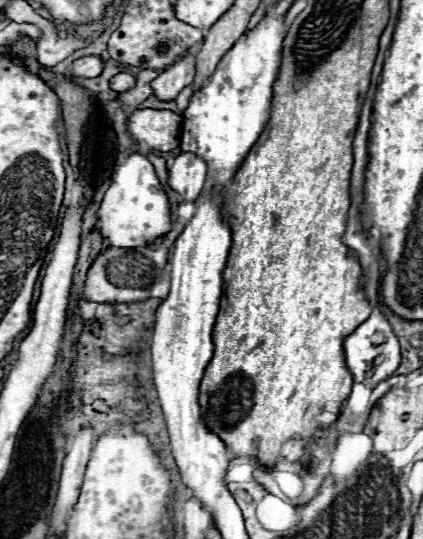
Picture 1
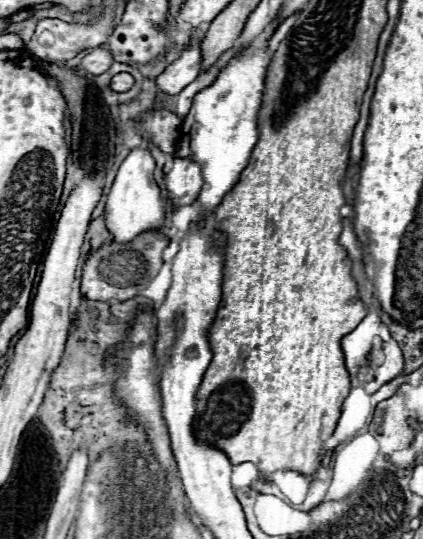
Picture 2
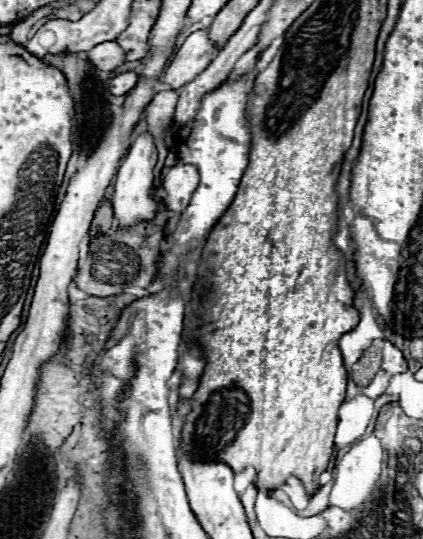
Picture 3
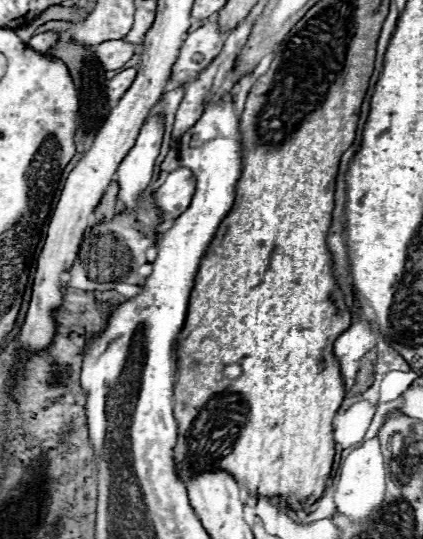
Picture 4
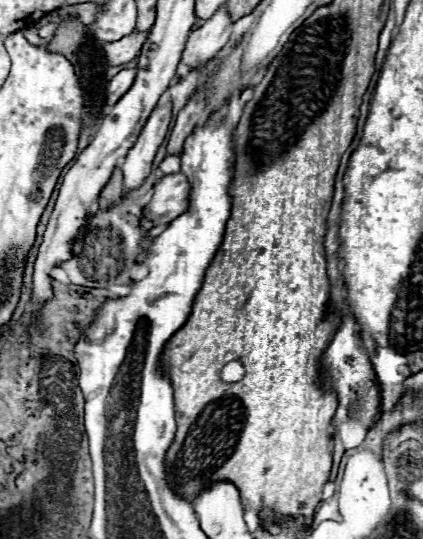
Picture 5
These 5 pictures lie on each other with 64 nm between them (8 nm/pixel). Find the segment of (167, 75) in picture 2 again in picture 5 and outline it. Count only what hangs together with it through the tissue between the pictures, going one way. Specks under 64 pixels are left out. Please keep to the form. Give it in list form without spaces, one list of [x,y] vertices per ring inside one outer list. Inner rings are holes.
[[[222,6],[212,18],[206,20],[204,26],[190,32],[188,42],[182,52],[182,64],[190,70],[202,68],[198,64],[206,64],[220,54],[220,50],[228,44],[232,34],[232,20],[226,16],[226,8]]]

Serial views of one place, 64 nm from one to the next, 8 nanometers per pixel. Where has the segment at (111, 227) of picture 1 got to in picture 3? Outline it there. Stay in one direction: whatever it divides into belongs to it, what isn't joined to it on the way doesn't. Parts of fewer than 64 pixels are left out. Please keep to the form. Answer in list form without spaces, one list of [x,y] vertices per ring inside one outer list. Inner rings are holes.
[[[148,132],[140,134],[136,142],[130,146],[128,156],[122,160],[122,166],[118,168],[116,174],[116,184],[114,184],[114,194],[112,194],[112,210],[114,210],[114,222],[116,228],[130,228],[140,222],[150,222],[158,214],[158,202],[154,200],[154,170],[156,166],[156,148],[152,142],[152,136]]]

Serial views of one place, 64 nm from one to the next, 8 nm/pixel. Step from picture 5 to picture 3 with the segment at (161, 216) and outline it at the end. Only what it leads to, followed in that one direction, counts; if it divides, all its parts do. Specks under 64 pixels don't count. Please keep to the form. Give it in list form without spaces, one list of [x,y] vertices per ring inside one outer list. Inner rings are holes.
[[[178,162],[176,166],[170,168],[170,172],[164,178],[164,190],[166,190],[166,198],[164,204],[172,210],[172,212],[182,212],[186,210],[186,206],[190,204],[192,194],[196,192],[200,184],[200,176],[196,166],[192,164],[182,164]]]

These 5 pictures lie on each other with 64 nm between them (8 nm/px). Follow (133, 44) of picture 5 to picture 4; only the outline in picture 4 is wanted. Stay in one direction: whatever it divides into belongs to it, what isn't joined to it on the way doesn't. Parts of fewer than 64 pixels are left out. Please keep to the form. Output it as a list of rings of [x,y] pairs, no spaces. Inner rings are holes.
[[[108,40],[108,42],[94,46],[92,52],[96,54],[96,58],[104,70],[116,70],[132,58],[134,46],[126,44],[122,40]]]

